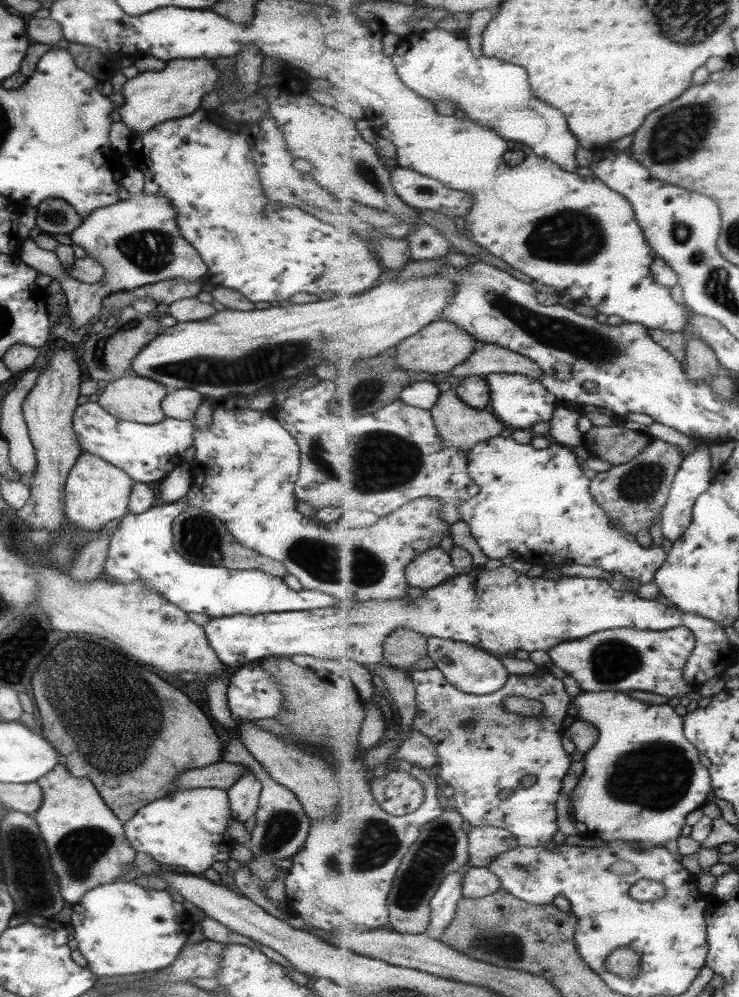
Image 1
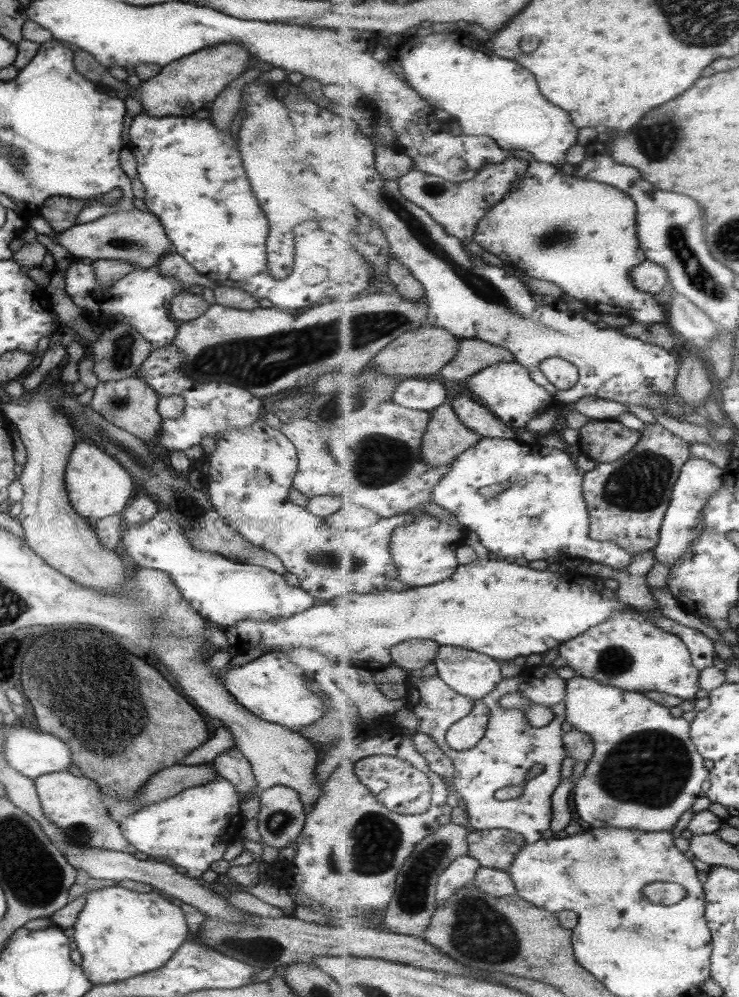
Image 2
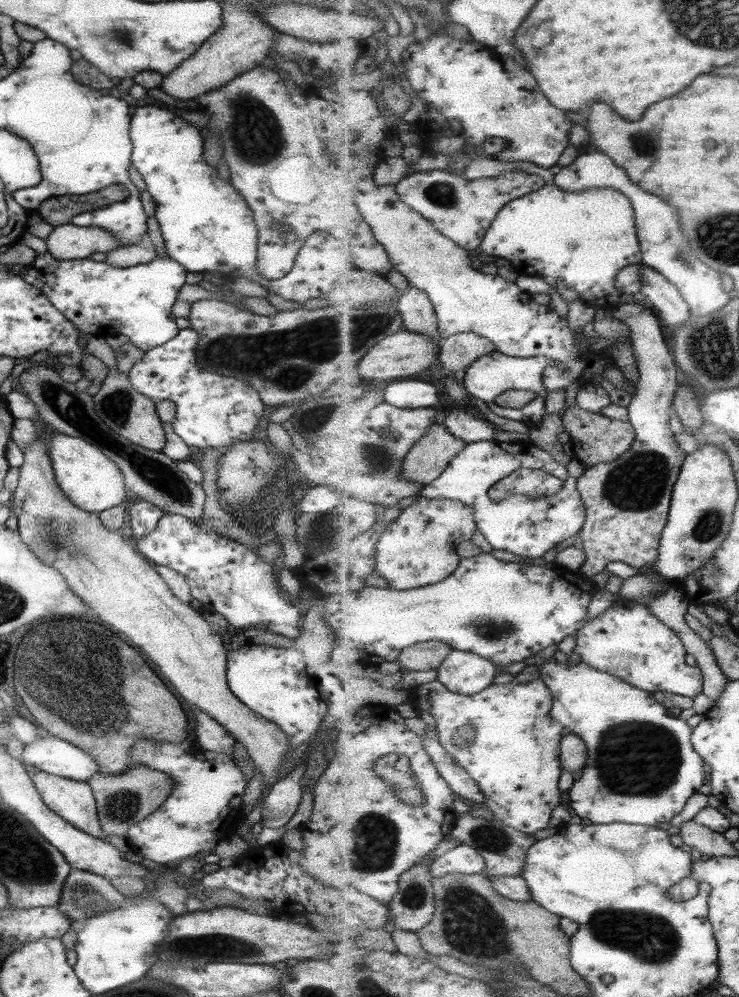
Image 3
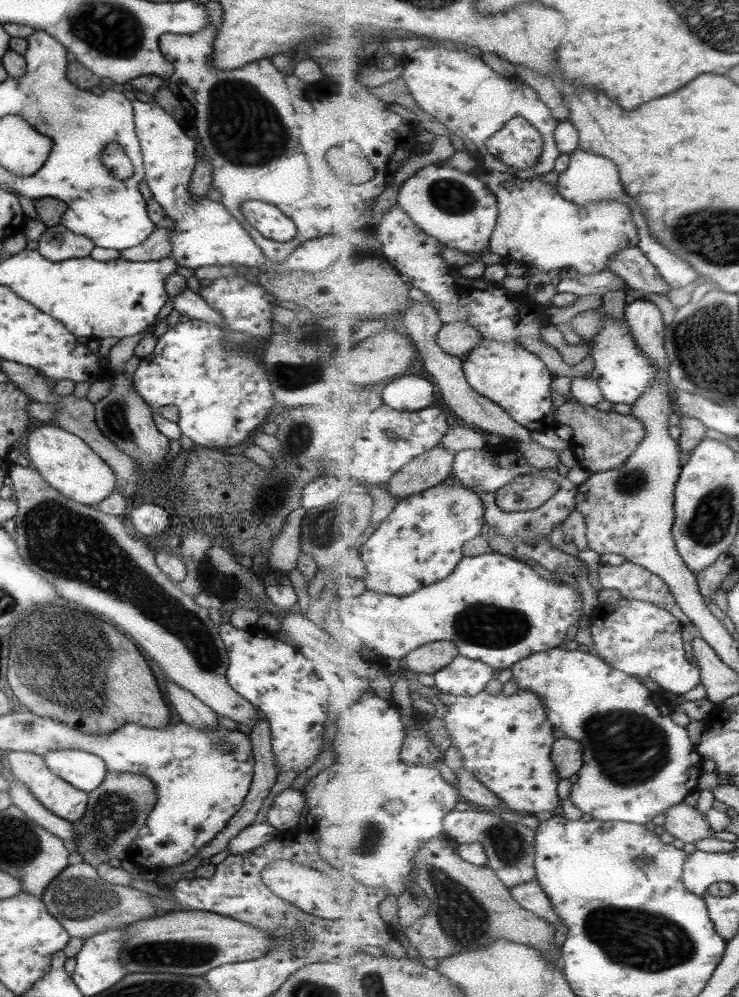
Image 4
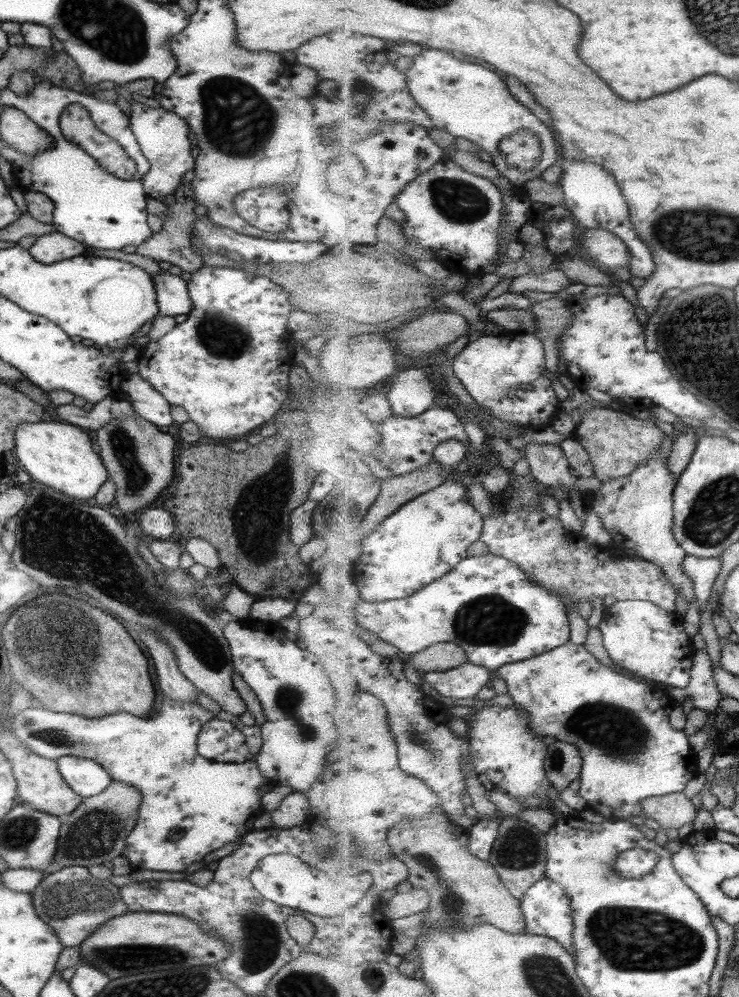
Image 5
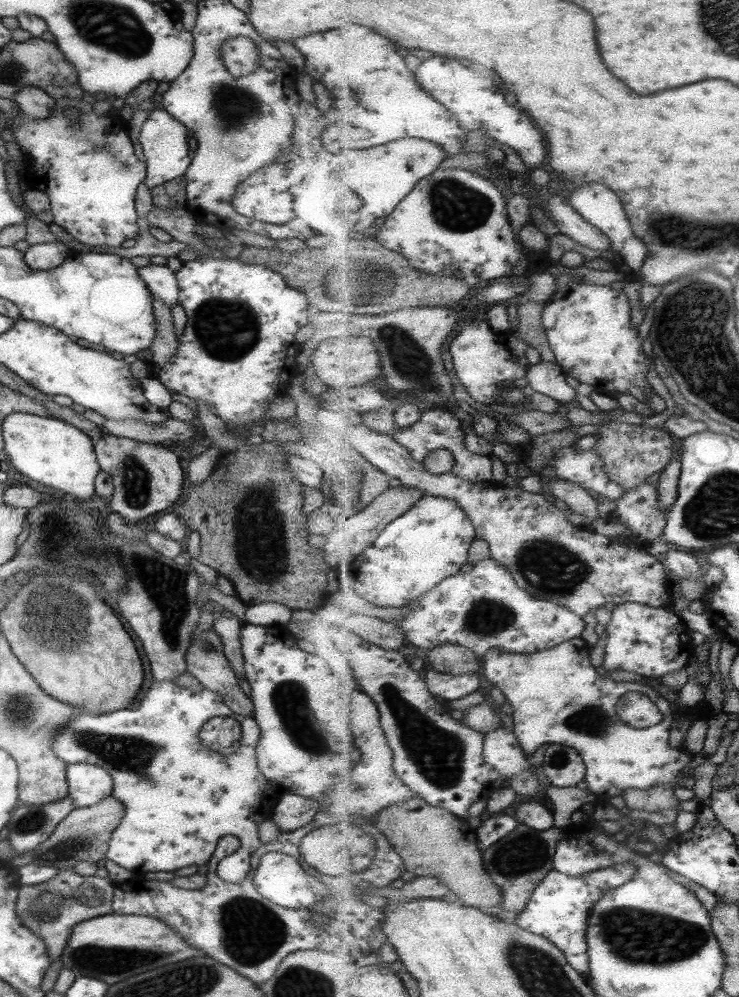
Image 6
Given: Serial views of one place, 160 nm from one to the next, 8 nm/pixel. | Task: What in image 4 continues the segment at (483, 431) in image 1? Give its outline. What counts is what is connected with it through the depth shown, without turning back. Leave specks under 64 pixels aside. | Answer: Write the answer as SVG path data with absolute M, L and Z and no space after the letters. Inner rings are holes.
M437 445L394 474L386 485L387 490L401 500L449 482L454 474L456 454L457 452Z

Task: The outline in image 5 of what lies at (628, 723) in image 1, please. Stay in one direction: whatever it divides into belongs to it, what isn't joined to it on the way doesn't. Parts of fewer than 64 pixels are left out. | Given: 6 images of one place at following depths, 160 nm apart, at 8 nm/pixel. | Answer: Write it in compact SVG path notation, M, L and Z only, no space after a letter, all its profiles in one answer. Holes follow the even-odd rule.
M567 642L563 646L559 646L559 649L548 651L527 660L501 666L501 668L496 670L496 676L506 682L507 691L514 702L531 714L530 728L532 728L533 732L541 736L554 736L556 740L568 742L580 748L584 765L582 776L580 777L580 788L577 792L586 801L586 808L598 812L599 815L603 815L607 820L624 820L625 818L631 818L631 816L645 818L645 814L642 811L642 802L646 798L683 792L687 788L689 780L693 780L700 773L699 758L697 758L697 753L690 749L691 744L689 744L687 734L683 730L675 730L671 726L671 722L669 722L669 716L671 716L671 712L676 706L675 700L669 693L659 687L647 685L647 683L639 682L627 675L613 671L610 667L601 664L591 652L585 651L582 645L579 646L579 644Z

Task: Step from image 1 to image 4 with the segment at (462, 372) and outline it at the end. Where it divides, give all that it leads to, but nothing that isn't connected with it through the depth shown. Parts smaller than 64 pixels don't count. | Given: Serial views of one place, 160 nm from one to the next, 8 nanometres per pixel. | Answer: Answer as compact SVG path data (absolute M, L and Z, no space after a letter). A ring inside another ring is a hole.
M454 322L453 324L444 323L436 339L445 352L458 357L461 354L469 354L479 346L484 335L464 322Z

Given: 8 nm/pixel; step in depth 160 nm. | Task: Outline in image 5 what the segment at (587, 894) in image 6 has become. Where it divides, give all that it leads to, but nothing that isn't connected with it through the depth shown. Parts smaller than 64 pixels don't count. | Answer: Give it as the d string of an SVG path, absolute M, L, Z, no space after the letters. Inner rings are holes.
M646 849L623 852L615 864L617 875L621 875L623 879L641 879L643 876L653 873L659 860L657 853ZM545 877L526 892L526 896L522 898L521 902L526 919L526 932L558 940L575 958L575 925L573 916L571 916L573 915L573 912L571 912L571 897L566 893L565 887Z

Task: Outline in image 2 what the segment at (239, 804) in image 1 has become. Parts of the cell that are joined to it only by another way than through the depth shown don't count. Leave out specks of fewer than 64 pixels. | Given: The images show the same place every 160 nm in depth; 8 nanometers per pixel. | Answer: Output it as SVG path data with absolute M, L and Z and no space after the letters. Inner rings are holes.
M223 749L212 758L212 768L219 777L228 780L238 792L240 802L245 793L256 791L256 782L250 769L248 760L236 749Z

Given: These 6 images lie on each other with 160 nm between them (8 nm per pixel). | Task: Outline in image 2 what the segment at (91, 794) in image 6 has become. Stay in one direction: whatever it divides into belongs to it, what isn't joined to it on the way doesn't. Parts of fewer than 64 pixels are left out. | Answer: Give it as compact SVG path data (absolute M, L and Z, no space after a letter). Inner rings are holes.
M17 723L4 734L3 754L12 769L31 780L42 774L67 771L72 764L71 751L62 740L51 734L29 730L27 726L17 726Z

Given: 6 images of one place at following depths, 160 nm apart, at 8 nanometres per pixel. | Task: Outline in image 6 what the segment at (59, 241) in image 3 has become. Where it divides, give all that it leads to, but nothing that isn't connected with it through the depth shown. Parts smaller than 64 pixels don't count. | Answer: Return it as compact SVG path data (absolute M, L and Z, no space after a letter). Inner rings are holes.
M45 242L41 244L32 244L22 253L23 262L31 270L50 270L59 266L71 249L67 248L63 243Z

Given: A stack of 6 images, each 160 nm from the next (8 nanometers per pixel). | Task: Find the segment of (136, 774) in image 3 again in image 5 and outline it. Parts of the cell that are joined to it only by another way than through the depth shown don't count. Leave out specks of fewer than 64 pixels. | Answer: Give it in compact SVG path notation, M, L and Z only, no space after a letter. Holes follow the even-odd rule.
M115 780L97 796L82 798L59 827L53 862L60 867L79 866L87 869L121 856L125 838L136 821L139 801L140 794L134 786Z

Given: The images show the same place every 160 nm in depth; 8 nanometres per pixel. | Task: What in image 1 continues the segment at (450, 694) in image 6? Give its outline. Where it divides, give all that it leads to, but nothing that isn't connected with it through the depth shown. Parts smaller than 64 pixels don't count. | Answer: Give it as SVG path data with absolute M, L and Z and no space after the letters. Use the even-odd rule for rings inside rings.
M427 636L428 656L434 661L439 670L443 671L446 679L467 694L493 694L502 689L509 680L510 672L502 659L475 647L469 642L459 642L448 638Z

